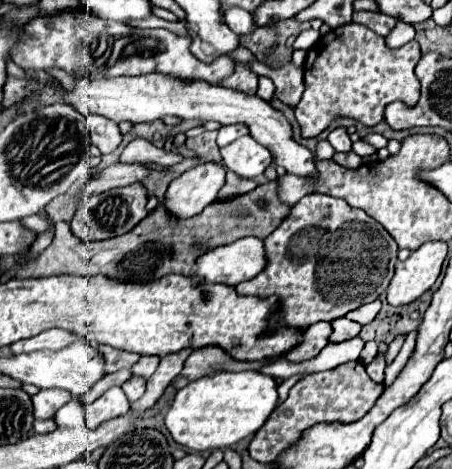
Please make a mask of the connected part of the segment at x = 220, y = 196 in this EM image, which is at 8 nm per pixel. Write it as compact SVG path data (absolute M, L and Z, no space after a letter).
M227 169L227 177L225 177L225 185L221 187L221 191L217 193L215 201L227 201L227 199L235 199L239 195L245 195L249 191L253 191L259 183L255 179L243 179L239 175L235 175L233 171Z

